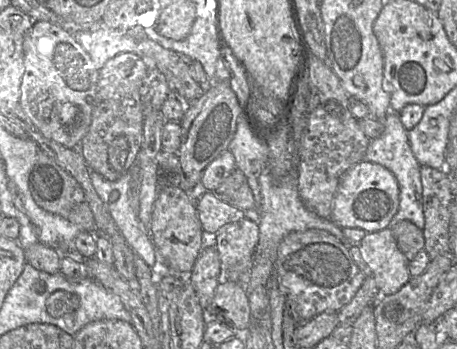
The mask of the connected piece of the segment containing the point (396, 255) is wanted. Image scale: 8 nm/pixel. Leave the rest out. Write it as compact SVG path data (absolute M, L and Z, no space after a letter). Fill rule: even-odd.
M389 227L366 232L358 244L380 290L380 295L398 292L410 279L408 260Z

